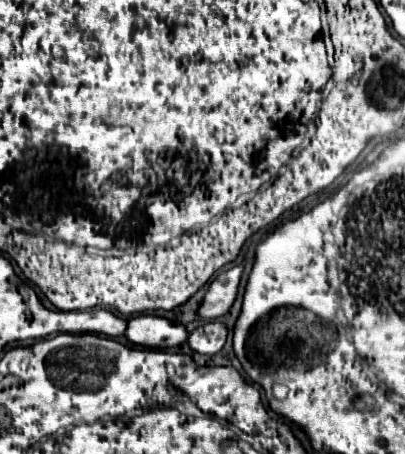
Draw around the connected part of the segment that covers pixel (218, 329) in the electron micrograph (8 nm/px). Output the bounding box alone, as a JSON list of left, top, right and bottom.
[188,322,228,356]

